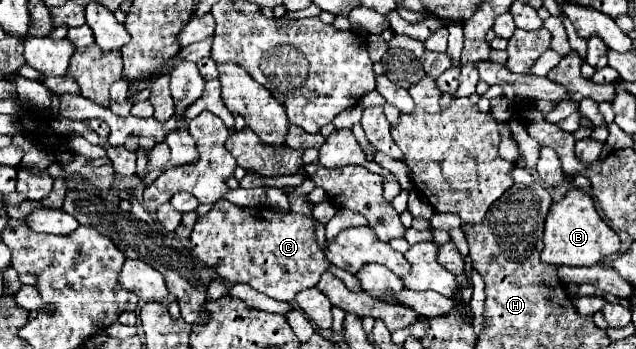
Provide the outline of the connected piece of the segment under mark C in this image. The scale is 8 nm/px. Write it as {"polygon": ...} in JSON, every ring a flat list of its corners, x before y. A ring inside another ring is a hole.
{"polygon":[[225,199,217,201,207,215,199,217,191,233,191,247,201,261,229,283,247,283,287,303,295,299,297,291,315,287,331,265,319,249,311,215,279,213,263,205,239,207]]}

